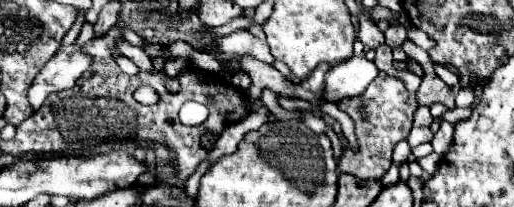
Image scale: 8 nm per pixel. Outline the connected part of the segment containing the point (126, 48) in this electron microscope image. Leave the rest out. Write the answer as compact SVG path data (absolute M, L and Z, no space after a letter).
M119 39L119 51L133 61L141 70L153 71L150 58L138 47L131 45L126 39Z

